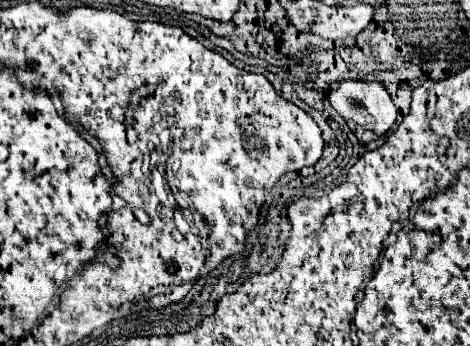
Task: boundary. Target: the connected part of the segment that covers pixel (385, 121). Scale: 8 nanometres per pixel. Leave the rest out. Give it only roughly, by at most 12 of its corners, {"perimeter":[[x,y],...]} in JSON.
{"perimeter":[[345,79],[329,95],[361,143],[387,133],[397,107],[381,81]]}

